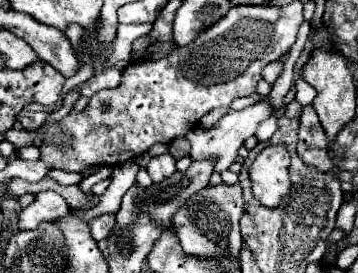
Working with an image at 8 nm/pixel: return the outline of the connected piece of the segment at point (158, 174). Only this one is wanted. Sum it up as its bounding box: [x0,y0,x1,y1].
[147,152,177,182]

